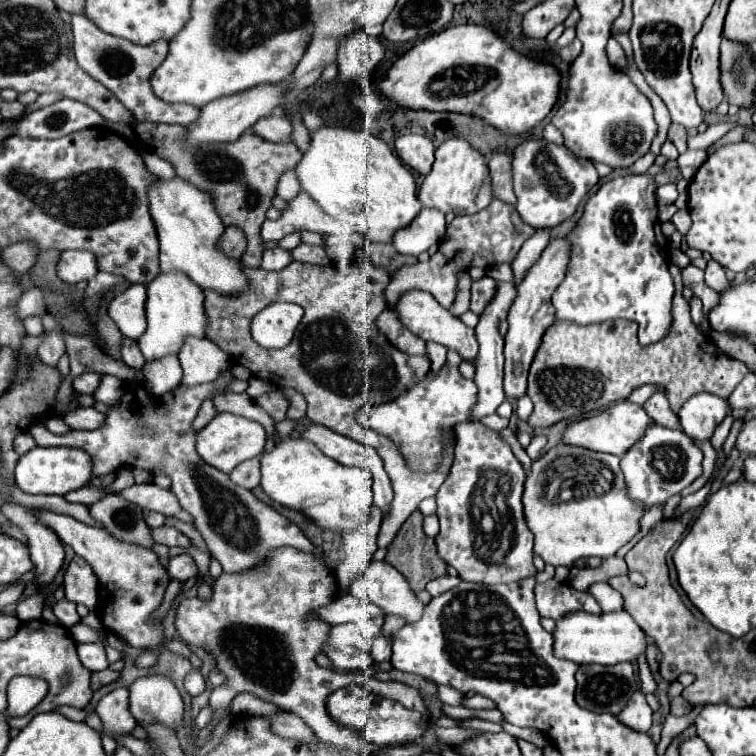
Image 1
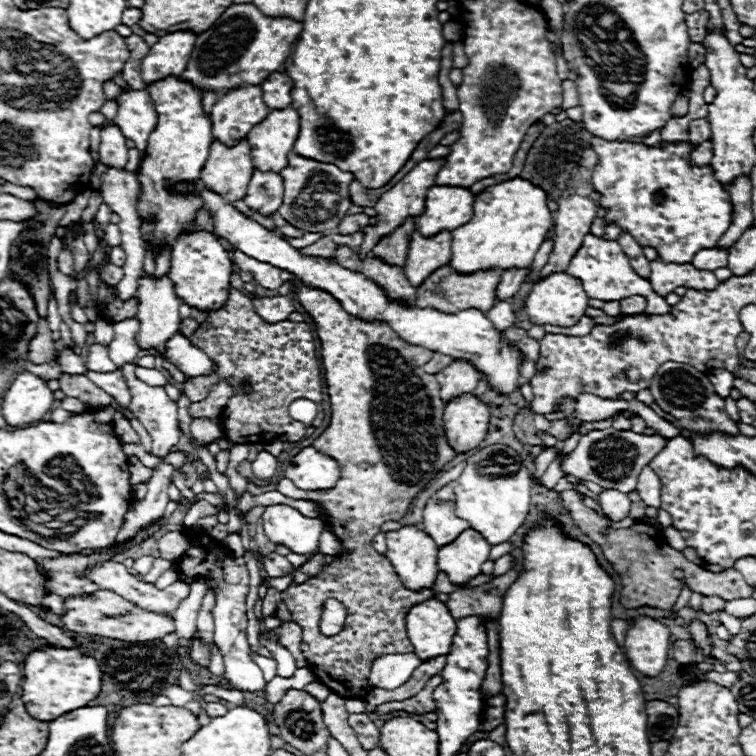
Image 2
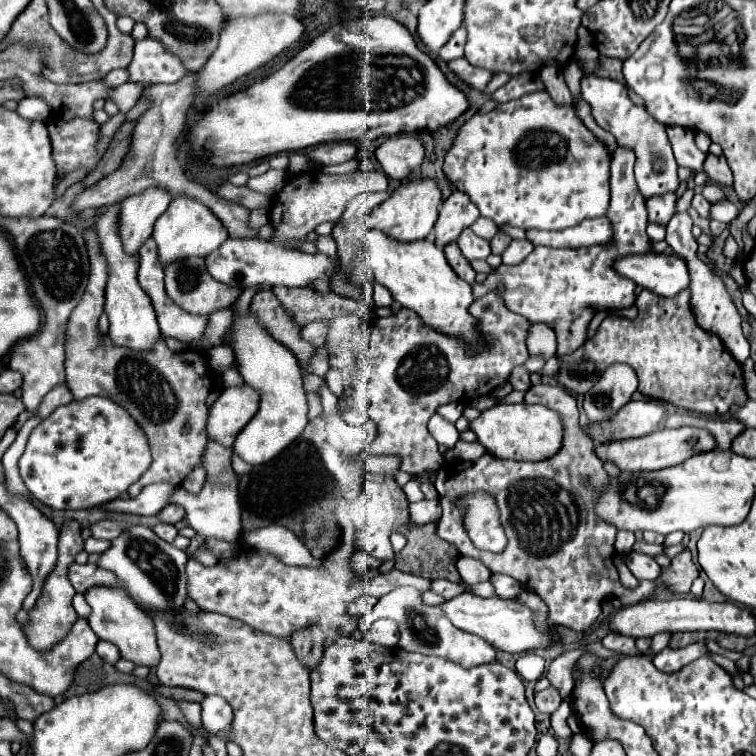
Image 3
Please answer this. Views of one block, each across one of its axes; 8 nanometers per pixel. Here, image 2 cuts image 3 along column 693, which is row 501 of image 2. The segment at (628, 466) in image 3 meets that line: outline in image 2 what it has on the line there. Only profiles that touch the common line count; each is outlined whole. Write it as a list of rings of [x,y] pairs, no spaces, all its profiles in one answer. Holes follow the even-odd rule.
[[[450,484],[442,486],[426,504],[424,508],[424,522],[422,528],[434,538],[438,546],[444,546],[458,538],[458,534],[470,528],[470,522],[456,516],[456,496]]]

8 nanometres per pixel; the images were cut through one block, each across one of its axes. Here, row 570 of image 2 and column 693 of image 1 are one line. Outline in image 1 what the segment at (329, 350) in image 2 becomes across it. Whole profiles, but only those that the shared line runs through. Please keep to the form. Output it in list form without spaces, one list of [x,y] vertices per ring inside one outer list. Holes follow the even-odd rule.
[[[670,262],[670,274],[676,284],[676,294],[674,294],[674,326],[670,334],[650,346],[640,346],[636,338],[636,324],[616,320],[616,322],[600,322],[600,324],[590,324],[590,326],[580,326],[572,322],[562,322],[554,320],[552,326],[546,330],[540,348],[536,350],[534,362],[530,366],[530,376],[528,376],[528,396],[534,402],[534,412],[528,420],[532,428],[548,428],[560,420],[576,420],[584,418],[590,414],[596,414],[604,408],[608,408],[612,402],[626,400],[628,394],[644,384],[656,384],[662,386],[668,396],[670,408],[674,414],[678,414],[680,406],[694,394],[698,392],[710,392],[720,398],[728,398],[732,390],[740,384],[744,378],[742,374],[742,362],[736,358],[730,358],[724,354],[710,338],[704,334],[690,318],[690,304],[682,296],[682,274],[680,266]]]

